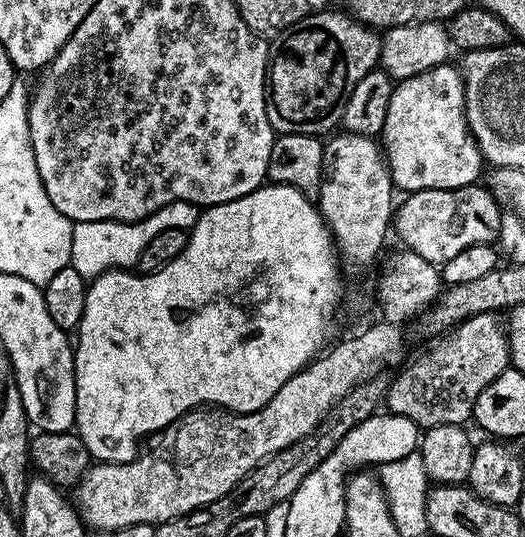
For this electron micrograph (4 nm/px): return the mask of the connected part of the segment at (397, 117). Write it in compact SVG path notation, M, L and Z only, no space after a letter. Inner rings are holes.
M449 66L432 67L415 77L400 80L393 88L391 105L387 105L387 121L379 139L383 144L385 161L389 164L393 186L398 192L423 189L454 191L460 187L474 186L480 180L477 178L483 168L483 156L469 132L469 122L465 116L465 82L460 70L456 66Z

